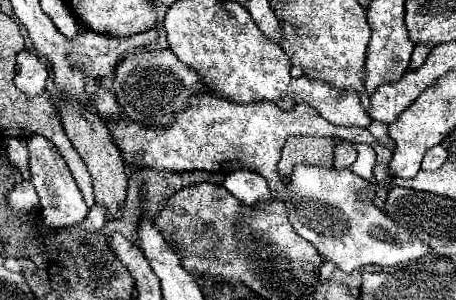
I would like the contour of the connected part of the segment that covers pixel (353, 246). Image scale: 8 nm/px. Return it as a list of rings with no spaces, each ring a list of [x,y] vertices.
[[[295,166],[291,178],[281,178],[289,198],[285,202],[289,222],[295,232],[311,242],[321,256],[331,260],[343,272],[365,272],[367,266],[389,268],[391,272],[405,268],[409,262],[425,256],[435,256],[429,246],[413,238],[409,230],[397,226],[385,212],[375,208],[369,182],[351,170],[321,168],[321,166]]]

